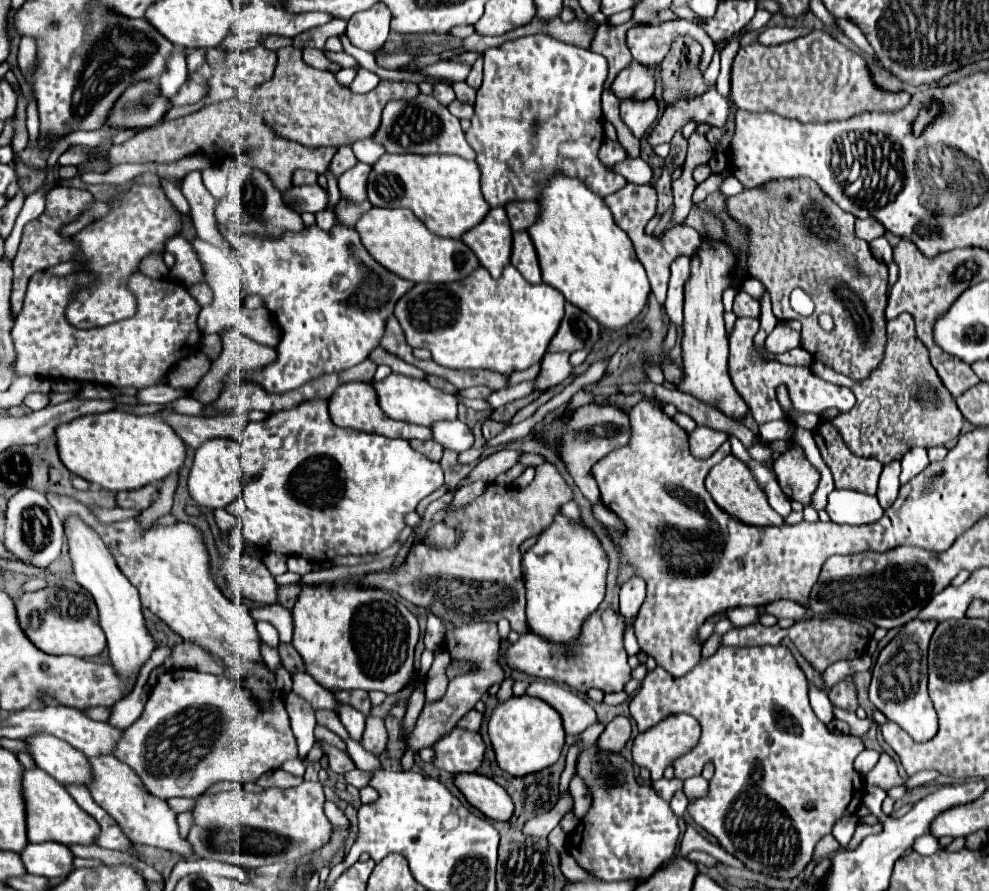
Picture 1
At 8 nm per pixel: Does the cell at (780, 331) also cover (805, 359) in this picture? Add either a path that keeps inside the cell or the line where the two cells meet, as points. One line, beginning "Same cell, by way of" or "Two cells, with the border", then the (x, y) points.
Two cells, with the border (771, 356), (777, 357), (778, 355), (783, 355), (784, 353), (794, 350), (795, 348), (802, 347)

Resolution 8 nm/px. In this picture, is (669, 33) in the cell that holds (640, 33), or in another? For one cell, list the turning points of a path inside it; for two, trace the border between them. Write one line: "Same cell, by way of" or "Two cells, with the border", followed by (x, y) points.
Same cell, by way of (655, 32)

